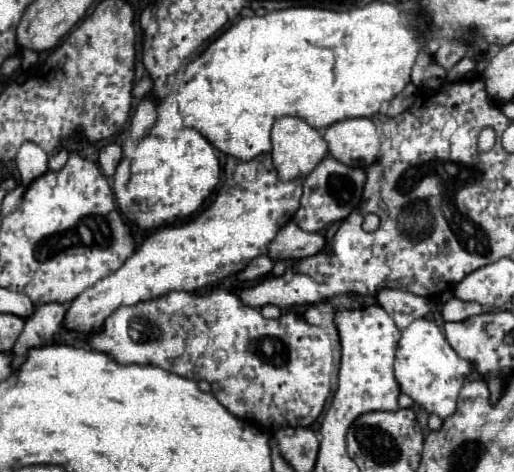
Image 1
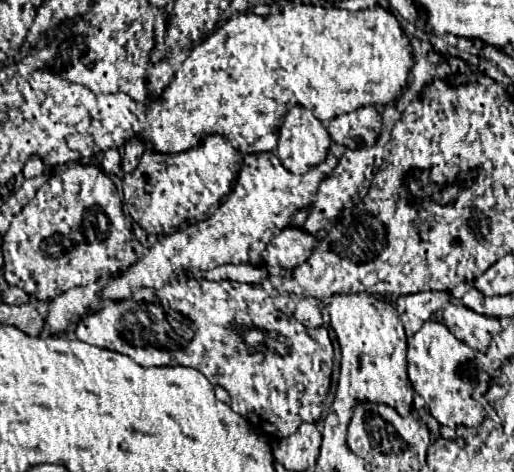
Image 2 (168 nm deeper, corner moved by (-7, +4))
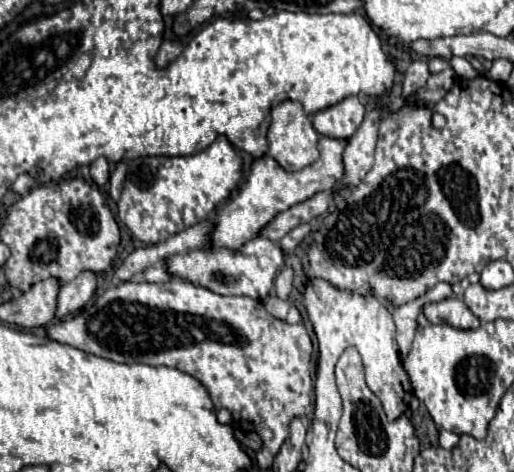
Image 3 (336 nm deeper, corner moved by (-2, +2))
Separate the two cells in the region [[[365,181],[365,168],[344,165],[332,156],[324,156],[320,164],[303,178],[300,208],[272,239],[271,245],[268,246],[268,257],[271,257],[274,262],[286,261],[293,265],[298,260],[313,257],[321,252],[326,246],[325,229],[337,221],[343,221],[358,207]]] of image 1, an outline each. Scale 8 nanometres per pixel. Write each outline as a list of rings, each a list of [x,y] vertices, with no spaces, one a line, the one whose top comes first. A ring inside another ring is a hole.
[[[324,156],[320,164],[316,165],[314,170],[303,178],[300,208],[293,216],[293,221],[304,231],[324,233],[325,229],[331,224],[343,221],[358,207],[365,181],[365,168],[344,165],[332,156]]]
[[[293,219],[280,228],[280,232],[268,246],[268,257],[286,263],[298,262],[317,255],[326,246],[324,233],[308,232],[300,229]]]

